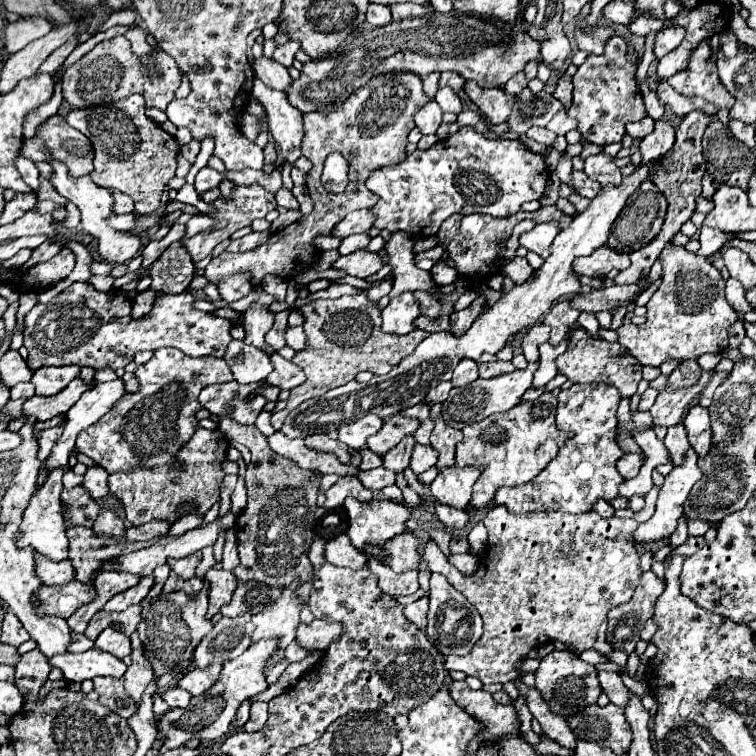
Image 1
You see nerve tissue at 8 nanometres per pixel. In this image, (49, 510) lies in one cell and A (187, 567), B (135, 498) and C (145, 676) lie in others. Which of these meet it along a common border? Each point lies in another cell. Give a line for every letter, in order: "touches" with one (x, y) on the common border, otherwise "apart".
A: apart
B: apart
C: apart

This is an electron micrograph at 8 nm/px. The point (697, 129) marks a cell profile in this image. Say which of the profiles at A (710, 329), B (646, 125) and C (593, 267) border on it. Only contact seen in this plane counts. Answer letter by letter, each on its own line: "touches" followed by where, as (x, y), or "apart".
A: touches (663, 248)
B: apart
C: touches (629, 264)

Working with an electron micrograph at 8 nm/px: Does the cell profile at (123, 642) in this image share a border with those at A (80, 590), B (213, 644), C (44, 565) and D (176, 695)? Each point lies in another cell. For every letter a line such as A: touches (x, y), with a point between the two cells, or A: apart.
A: apart
B: apart
C: apart
D: apart

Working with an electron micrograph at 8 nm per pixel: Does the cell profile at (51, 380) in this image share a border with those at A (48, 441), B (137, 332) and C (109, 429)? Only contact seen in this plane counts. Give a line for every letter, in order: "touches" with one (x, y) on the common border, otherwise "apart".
A: apart
B: touches (57, 366)
C: apart

